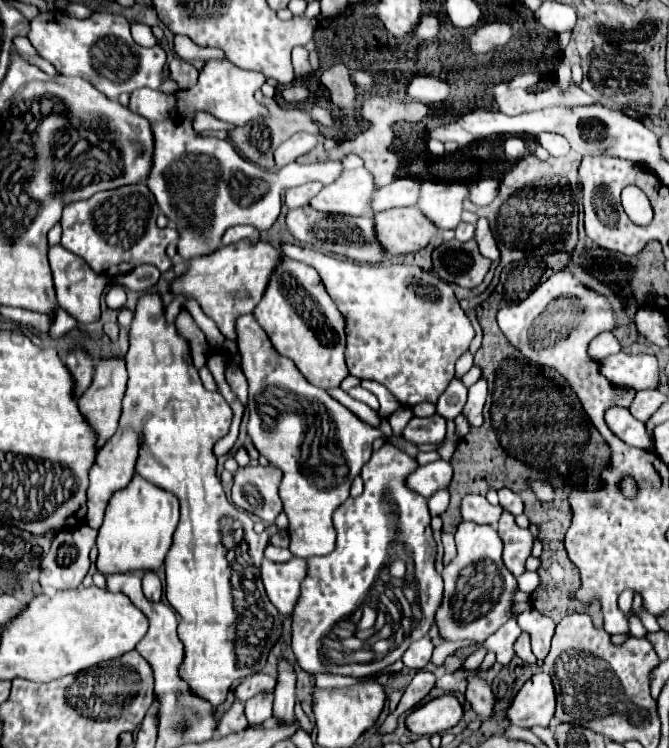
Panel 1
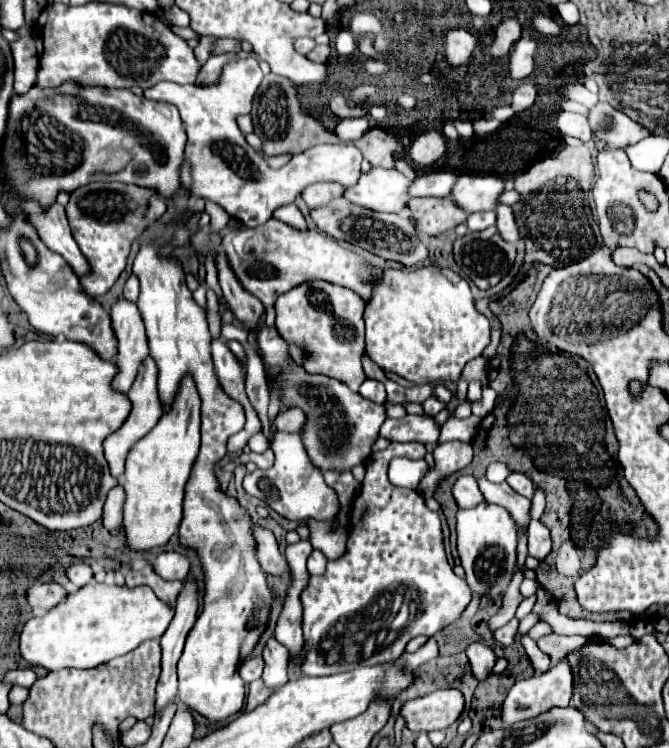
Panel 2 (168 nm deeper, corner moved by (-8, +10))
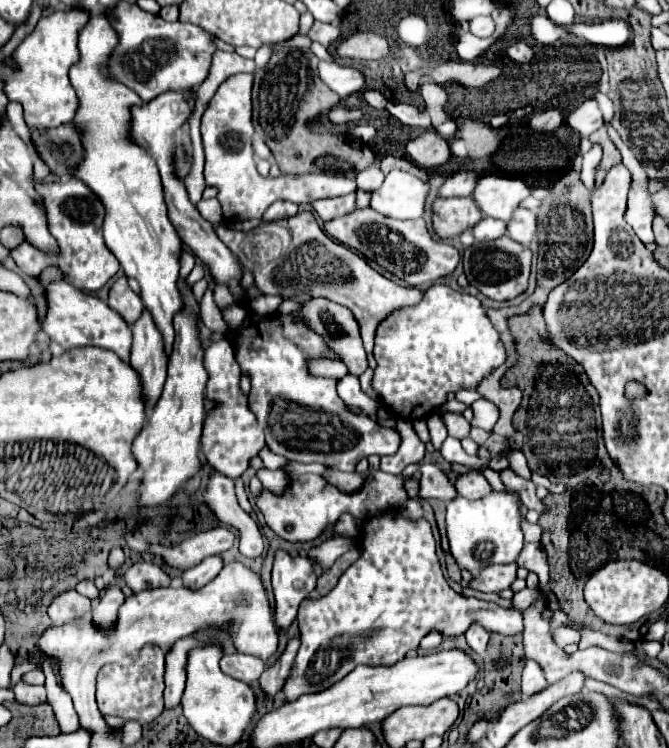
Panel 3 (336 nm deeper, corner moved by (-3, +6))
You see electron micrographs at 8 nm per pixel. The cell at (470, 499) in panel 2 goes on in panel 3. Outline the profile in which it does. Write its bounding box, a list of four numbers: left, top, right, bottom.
[419,464,457,502]

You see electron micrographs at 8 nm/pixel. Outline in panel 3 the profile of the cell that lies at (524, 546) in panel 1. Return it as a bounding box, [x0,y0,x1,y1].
[455,472,491,498]

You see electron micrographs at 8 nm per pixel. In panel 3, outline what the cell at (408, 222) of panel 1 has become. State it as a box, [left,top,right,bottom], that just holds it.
[433,198,483,238]

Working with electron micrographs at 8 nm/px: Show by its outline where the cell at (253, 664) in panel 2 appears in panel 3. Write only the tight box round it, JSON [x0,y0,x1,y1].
[221,652,265,684]

